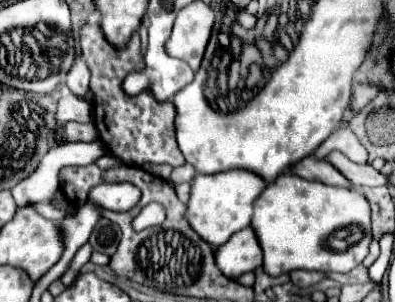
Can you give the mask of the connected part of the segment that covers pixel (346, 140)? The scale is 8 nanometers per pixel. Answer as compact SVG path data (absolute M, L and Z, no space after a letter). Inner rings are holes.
M347 122L340 126L335 135L331 135L327 141L323 142L314 155L317 159L325 159L331 151L335 150L341 151L355 163L366 164L368 161L366 149L350 130Z

